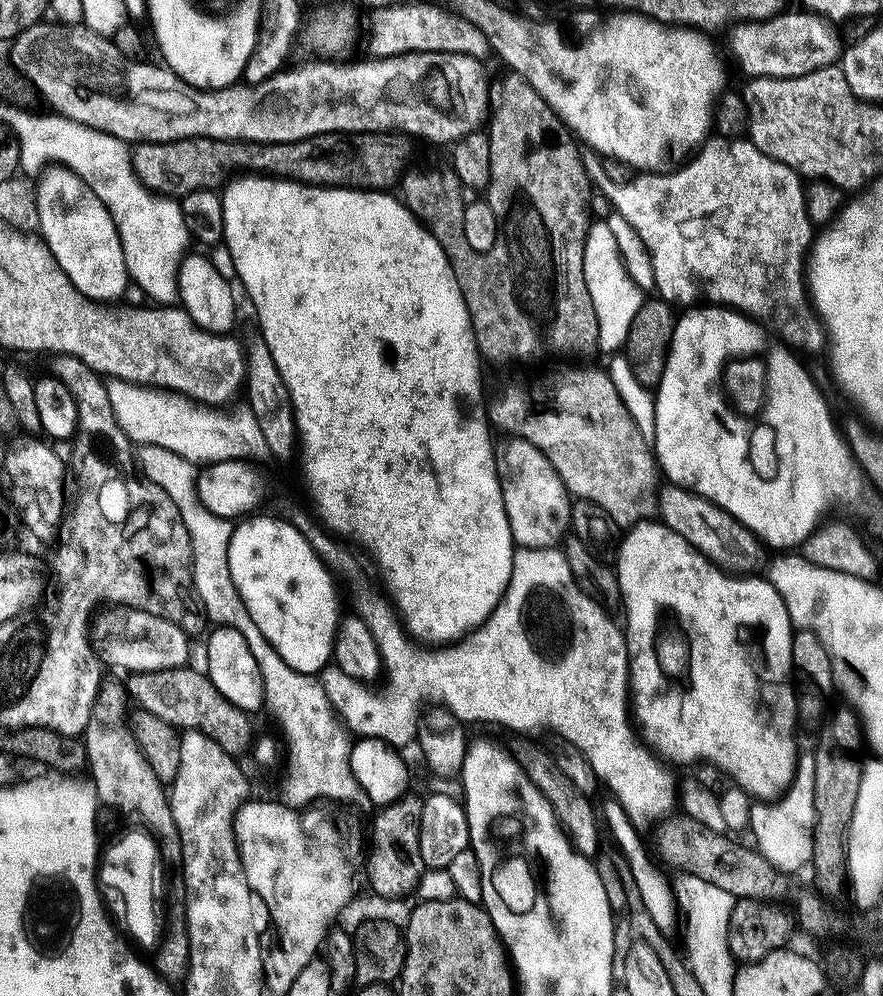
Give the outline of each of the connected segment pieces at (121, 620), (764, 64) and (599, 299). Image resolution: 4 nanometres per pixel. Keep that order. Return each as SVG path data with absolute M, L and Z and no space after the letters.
M112 610L104 620L104 641L98 645L98 656L105 665L125 668L125 673L157 672L167 668L182 668L189 663L189 633L179 624L162 618L155 611Z
M781 12L765 20L739 21L728 36L731 54L746 76L798 77L816 69L831 67L842 54L842 44L826 23L815 13Z
M604 218L593 219L589 223L588 232L582 236L582 247L584 249L586 290L590 290L590 302L594 304L594 318L598 322L596 342L599 351L616 354L623 349L630 330L630 322L634 322L634 314L638 314L646 296L624 269L618 242L614 240L610 226L607 225Z

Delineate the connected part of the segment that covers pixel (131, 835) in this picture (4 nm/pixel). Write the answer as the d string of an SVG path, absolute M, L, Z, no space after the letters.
M147 831L144 832L124 832L117 840L112 840L108 845L103 845L102 851L98 850L94 856L92 864L93 871L90 874L90 882L94 882L94 886L100 888L100 896L102 896L102 902L100 902L99 908L105 919L108 919L110 924L124 924L124 928L132 928L134 934L132 934L132 942L136 942L140 948L142 948L142 954L145 958L155 957L161 942L162 937L162 924L156 921L156 868L158 872L158 845L151 835Z

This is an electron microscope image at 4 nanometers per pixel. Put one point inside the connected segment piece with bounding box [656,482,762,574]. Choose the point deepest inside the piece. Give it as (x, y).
(714, 532)

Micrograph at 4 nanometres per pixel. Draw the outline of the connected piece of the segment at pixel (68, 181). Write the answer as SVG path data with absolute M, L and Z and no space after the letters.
M59 166L49 167L39 177L40 185L34 188L34 205L38 221L38 232L48 249L54 254L58 266L74 282L74 286L84 296L97 302L116 302L127 288L130 288L130 277L126 270L126 262L122 254L120 236L112 221L112 215L106 210L102 198L82 182L80 176L75 176L69 168Z

